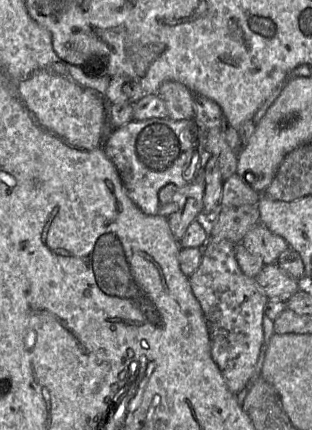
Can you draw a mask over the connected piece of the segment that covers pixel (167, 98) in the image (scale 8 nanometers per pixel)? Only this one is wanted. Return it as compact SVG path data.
M165 81L158 90L164 100L168 117L173 120L193 119L195 117L192 91L177 81Z

